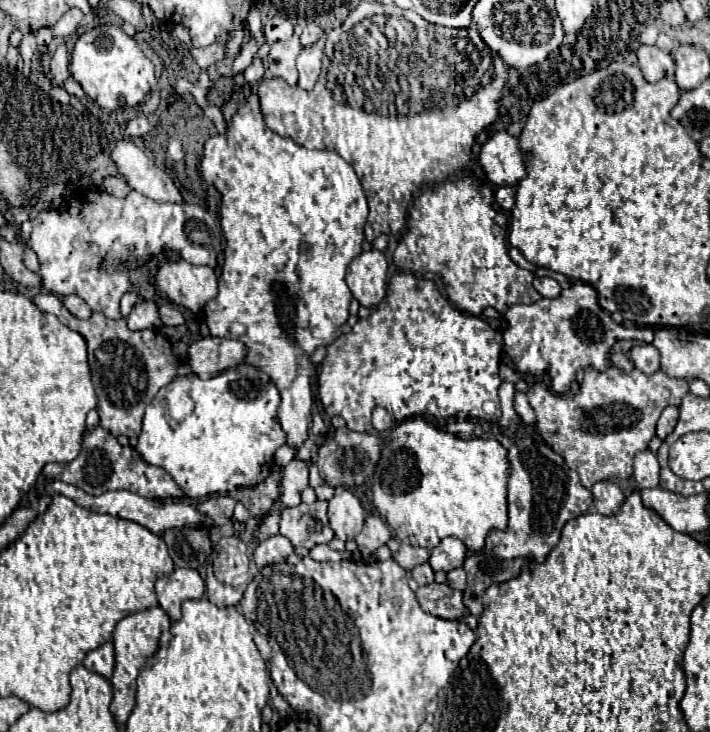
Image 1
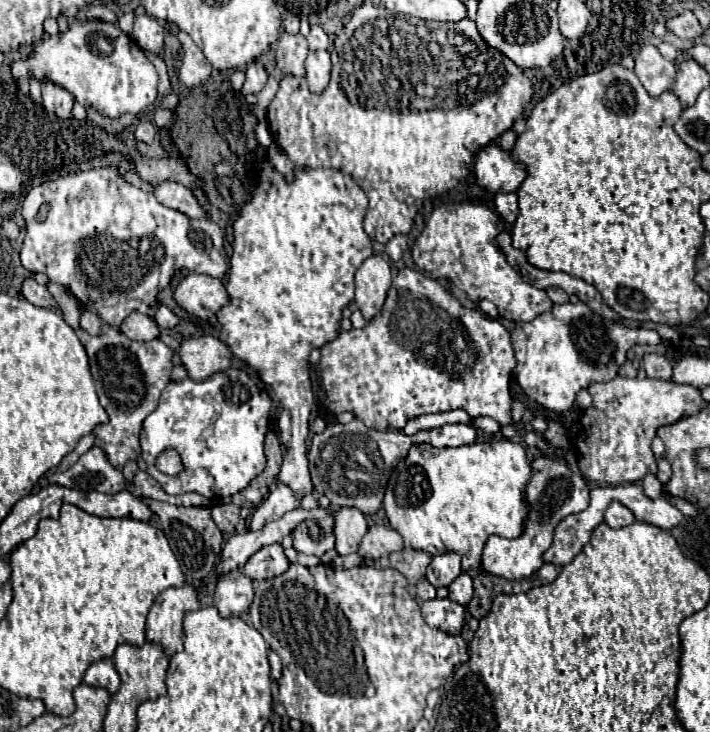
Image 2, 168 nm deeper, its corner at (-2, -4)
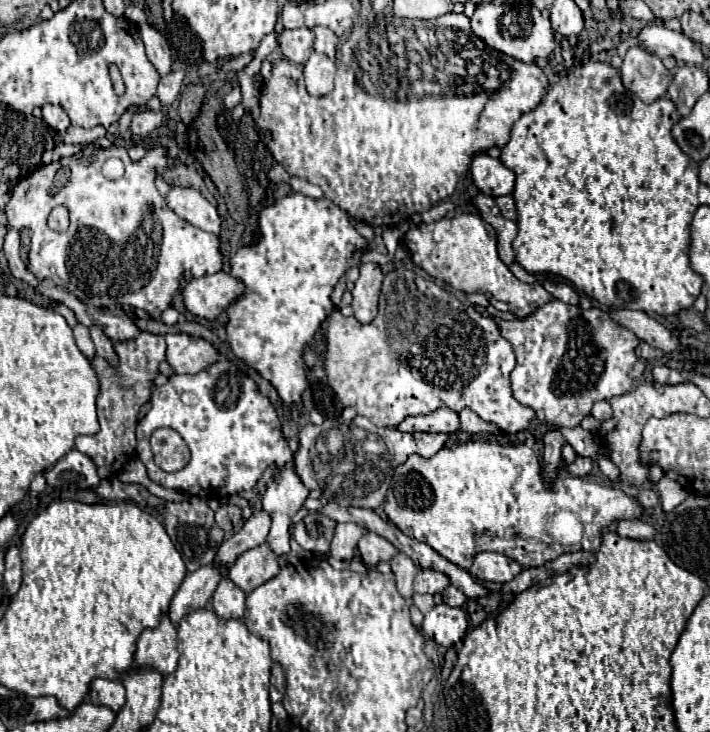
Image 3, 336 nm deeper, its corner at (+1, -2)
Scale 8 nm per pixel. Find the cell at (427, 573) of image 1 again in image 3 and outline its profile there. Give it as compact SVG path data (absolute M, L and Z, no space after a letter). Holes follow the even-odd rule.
M414 593L414 605L422 611L422 613L426 613L426 611L430 611L432 607L434 607L434 599L432 599L432 595L430 593Z

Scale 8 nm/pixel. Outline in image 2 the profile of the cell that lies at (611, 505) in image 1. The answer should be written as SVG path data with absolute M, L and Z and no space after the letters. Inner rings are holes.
M613 501L607 507L607 511L605 511L605 523L609 527L615 527L617 529L617 527L627 527L629 523L635 523L635 517L633 517L633 513L625 505Z

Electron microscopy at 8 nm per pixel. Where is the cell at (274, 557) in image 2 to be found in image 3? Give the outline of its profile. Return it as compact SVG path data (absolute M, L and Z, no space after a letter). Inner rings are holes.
M264 543L242 553L230 567L228 579L234 581L244 593L250 593L258 585L272 579L278 571L280 571L278 557L268 547L268 543Z

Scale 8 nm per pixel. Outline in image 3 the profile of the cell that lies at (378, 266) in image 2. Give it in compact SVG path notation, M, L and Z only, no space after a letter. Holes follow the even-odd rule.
M362 263L360 277L352 291L352 309L354 309L354 317L360 323L370 323L376 317L382 279L384 273L378 263Z

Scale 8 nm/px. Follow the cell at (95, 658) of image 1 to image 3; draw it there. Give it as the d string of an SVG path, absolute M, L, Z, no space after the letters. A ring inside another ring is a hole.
M94 679L90 683L88 699L96 705L106 705L112 711L118 711L124 701L124 689L118 679Z

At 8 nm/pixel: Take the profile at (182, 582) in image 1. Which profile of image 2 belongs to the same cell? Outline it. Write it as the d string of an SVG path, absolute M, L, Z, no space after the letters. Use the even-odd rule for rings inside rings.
M183 585L163 591L155 599L147 615L145 623L147 641L165 647L165 653L169 657L175 655L183 647L181 641L183 615L187 611L197 611L197 609L199 609L199 593L193 585Z

